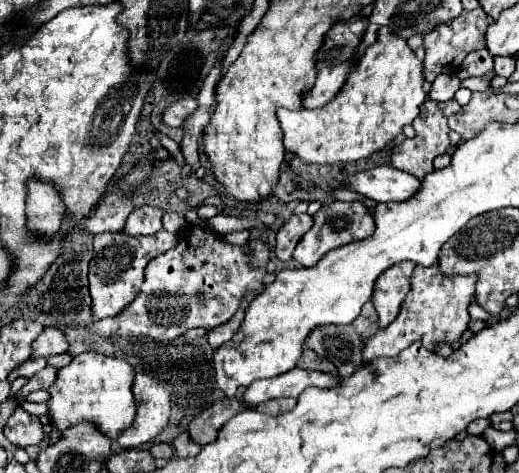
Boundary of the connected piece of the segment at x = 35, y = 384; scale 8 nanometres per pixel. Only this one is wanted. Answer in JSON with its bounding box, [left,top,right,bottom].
[17,366,56,402]

